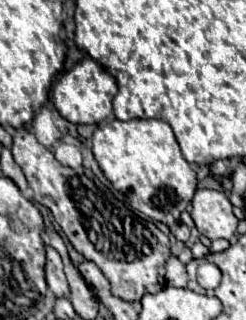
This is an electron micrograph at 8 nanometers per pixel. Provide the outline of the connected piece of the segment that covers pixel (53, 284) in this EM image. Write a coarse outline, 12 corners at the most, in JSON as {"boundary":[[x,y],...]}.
{"boundary":[[47,247],[47,285],[55,297],[69,297],[61,255]]}

